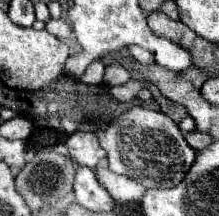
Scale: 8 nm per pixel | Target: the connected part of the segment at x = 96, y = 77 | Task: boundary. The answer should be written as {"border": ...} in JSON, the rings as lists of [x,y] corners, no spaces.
{"border":[[[97,60],[83,72],[83,76],[79,80],[85,84],[103,84],[103,72],[105,72],[105,66],[101,60]]]}

